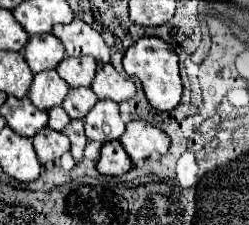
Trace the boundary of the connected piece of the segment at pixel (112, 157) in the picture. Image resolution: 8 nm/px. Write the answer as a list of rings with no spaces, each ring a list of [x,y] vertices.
[[[110,141],[102,145],[100,159],[96,161],[96,169],[102,175],[122,175],[130,171],[130,167],[132,167],[132,161],[124,153],[124,147],[120,145],[120,141]]]

